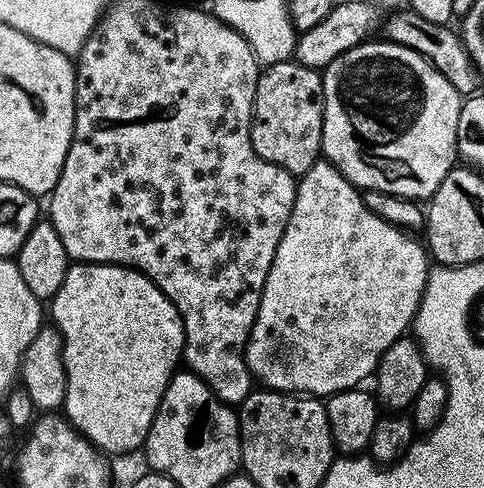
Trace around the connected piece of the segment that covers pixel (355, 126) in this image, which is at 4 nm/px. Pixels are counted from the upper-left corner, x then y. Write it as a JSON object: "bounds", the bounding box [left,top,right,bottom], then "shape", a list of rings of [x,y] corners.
{"bounds":[323,39,463,199],"shape":[[[370,39],[343,51],[323,70],[324,160],[331,162],[358,190],[387,191],[414,199],[428,199],[458,164],[457,128],[463,94],[423,55],[388,39]]]}

